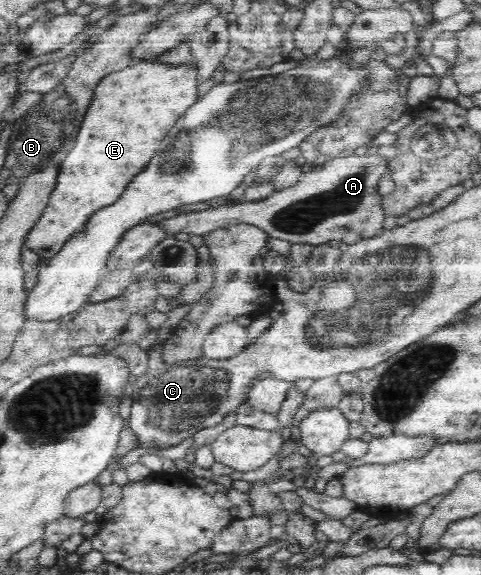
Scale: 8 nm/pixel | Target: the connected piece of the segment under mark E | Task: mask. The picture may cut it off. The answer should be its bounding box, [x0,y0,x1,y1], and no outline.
[24,60,198,263]

